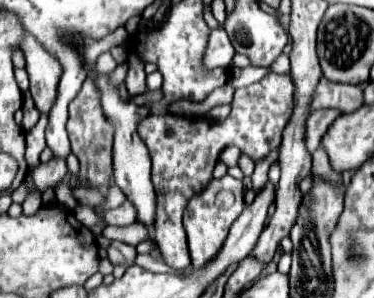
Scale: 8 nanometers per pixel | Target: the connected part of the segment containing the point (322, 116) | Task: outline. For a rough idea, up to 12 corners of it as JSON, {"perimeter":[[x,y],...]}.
{"perimeter":[[321,109],[309,115],[305,143],[309,153],[319,147],[321,137],[333,119],[335,109]]}

